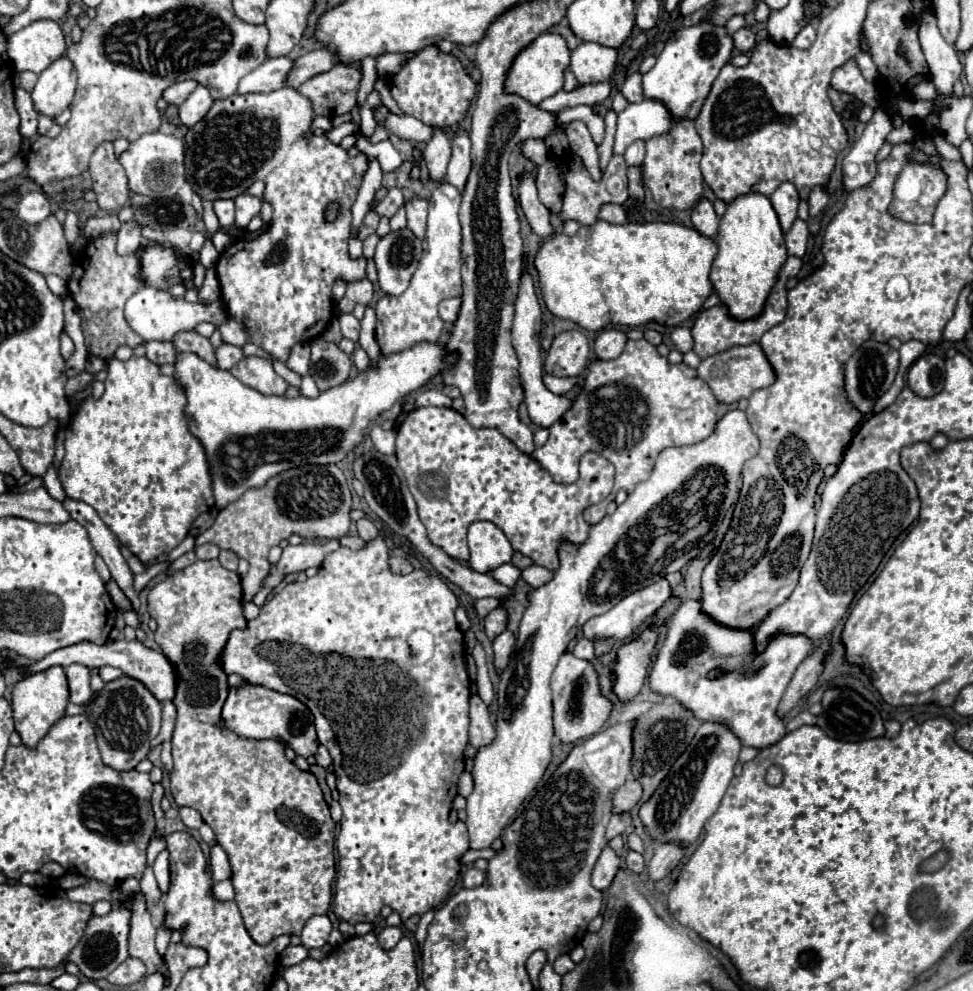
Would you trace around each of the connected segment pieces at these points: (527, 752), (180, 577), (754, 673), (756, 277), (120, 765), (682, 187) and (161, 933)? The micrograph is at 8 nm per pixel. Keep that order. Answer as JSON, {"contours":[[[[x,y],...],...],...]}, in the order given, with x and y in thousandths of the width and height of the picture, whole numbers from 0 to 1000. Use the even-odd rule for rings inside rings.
{"contours":[[[[752,414],[736,428],[736,434],[726,444],[711,450],[680,454],[668,482],[658,486],[645,498],[645,503],[633,513],[631,519],[623,519],[615,529],[606,531],[604,545],[600,545],[598,549],[588,549],[580,545],[573,551],[576,571],[573,575],[569,575],[569,583],[563,589],[557,589],[555,593],[543,597],[543,612],[534,626],[528,660],[512,690],[510,745],[506,747],[506,751],[493,755],[487,765],[485,775],[487,797],[479,805],[479,819],[481,819],[479,834],[485,858],[502,856],[508,850],[508,846],[516,842],[524,825],[530,821],[532,813],[551,795],[551,791],[555,789],[565,771],[569,749],[565,682],[573,670],[573,664],[582,656],[584,648],[592,644],[602,626],[625,618],[633,609],[633,593],[637,607],[641,601],[672,589],[687,577],[701,575],[711,563],[717,561],[717,557],[736,541],[738,527],[756,509],[761,474],[765,466],[777,458],[779,458],[779,442],[767,424],[767,418],[763,414]],[[670,543],[676,543],[676,553],[672,555],[670,555],[672,547]]],[[[201,565],[199,569],[179,577],[177,581],[173,581],[171,585],[162,587],[156,591],[156,595],[152,597],[152,618],[154,622],[162,628],[162,636],[160,636],[160,648],[164,650],[166,658],[175,664],[175,668],[181,672],[183,676],[183,696],[181,696],[181,704],[179,710],[183,714],[183,725],[181,725],[181,737],[179,737],[179,745],[177,745],[177,763],[179,763],[179,779],[175,783],[175,797],[179,803],[179,809],[183,813],[197,813],[208,821],[208,827],[220,838],[224,852],[232,858],[236,874],[238,874],[238,894],[240,894],[240,908],[249,920],[249,928],[255,934],[255,942],[259,945],[259,949],[263,949],[265,953],[275,953],[280,951],[284,945],[288,942],[306,942],[310,940],[312,930],[323,924],[323,922],[335,922],[339,916],[339,908],[341,908],[341,888],[345,884],[345,868],[343,868],[343,844],[345,844],[345,831],[339,825],[339,815],[333,809],[333,803],[323,781],[321,779],[310,779],[306,777],[294,763],[292,763],[292,753],[286,747],[255,747],[255,745],[247,745],[243,743],[238,737],[234,737],[228,727],[226,727],[226,716],[230,712],[230,706],[234,702],[234,688],[232,688],[232,680],[224,668],[232,644],[236,642],[236,638],[240,634],[253,634],[253,624],[249,622],[249,589],[247,589],[247,581],[245,577],[236,577],[232,575],[224,565]]],[[[705,605],[705,609],[701,609],[683,628],[687,640],[668,674],[668,696],[680,702],[695,704],[719,729],[738,729],[748,733],[763,753],[783,757],[798,751],[808,741],[804,725],[798,723],[798,714],[812,684],[816,682],[822,668],[830,662],[837,648],[830,642],[810,642],[802,638],[802,642],[793,642],[793,646],[789,646],[789,654],[785,658],[777,658],[777,652],[773,650],[773,638],[777,638],[779,630],[769,636],[744,634],[744,630],[736,630],[736,626],[728,626],[728,622],[719,618],[719,605]],[[734,674],[740,674],[744,682],[728,684],[728,678]]],[[[769,194],[769,198],[758,198],[752,202],[746,216],[740,220],[734,242],[738,246],[738,256],[732,266],[730,285],[736,297],[748,309],[754,321],[767,323],[779,319],[800,283],[804,266],[810,260],[806,250],[806,234],[791,200],[781,198],[779,194]]],[[[123,682],[111,690],[97,704],[88,710],[90,725],[99,739],[99,749],[109,773],[127,779],[140,775],[144,767],[150,765],[154,757],[156,745],[164,739],[164,725],[166,725],[166,708],[134,682]]],[[[701,121],[680,137],[668,139],[662,159],[662,186],[668,190],[672,202],[682,210],[709,212],[721,200],[721,143],[711,121]]],[[[169,932],[162,934],[162,945],[160,945],[160,957],[162,957],[162,963],[169,965],[173,953],[175,953],[175,942],[177,938],[175,936],[169,936]]]]}

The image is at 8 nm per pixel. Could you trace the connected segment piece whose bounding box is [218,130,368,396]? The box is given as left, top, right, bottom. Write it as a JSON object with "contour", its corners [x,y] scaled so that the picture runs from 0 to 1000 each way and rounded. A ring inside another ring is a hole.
{"contour":[[[321,131],[312,133],[308,141],[304,141],[292,161],[284,172],[280,172],[271,186],[271,196],[267,198],[269,204],[275,204],[282,212],[280,226],[271,236],[257,244],[240,244],[232,254],[228,254],[224,262],[224,283],[228,289],[228,303],[234,311],[236,321],[247,323],[257,335],[257,345],[265,347],[271,355],[275,355],[277,361],[251,361],[247,367],[243,367],[236,377],[243,379],[249,387],[269,396],[269,398],[292,398],[296,392],[296,385],[288,381],[280,365],[288,363],[294,365],[298,359],[298,353],[304,345],[317,345],[329,339],[331,333],[335,333],[339,321],[341,321],[341,289],[347,281],[356,285],[366,285],[376,281],[376,260],[362,262],[358,258],[358,240],[360,240],[360,224],[362,214],[360,208],[366,202],[366,194],[372,186],[372,178],[378,172],[378,159],[374,155],[368,155],[366,159],[360,159],[358,153],[345,145],[341,145],[335,137],[323,137]],[[345,204],[349,208],[349,214],[343,224],[333,222],[335,208]]]}

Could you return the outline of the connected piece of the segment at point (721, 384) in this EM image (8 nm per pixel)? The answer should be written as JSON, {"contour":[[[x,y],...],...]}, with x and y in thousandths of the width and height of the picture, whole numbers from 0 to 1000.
{"contour":[[[779,347],[754,349],[746,355],[740,355],[740,357],[734,357],[730,361],[721,363],[717,369],[717,379],[730,390],[736,404],[744,406],[744,408],[754,408],[763,402],[769,402],[775,394],[787,392],[798,383],[798,377]]]}

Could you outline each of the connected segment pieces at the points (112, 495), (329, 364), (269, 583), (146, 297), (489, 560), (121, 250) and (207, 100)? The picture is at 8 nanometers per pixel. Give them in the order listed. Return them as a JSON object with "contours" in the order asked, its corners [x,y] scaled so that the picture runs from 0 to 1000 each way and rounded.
{"contours":[[[[136,359],[129,365],[115,361],[107,398],[101,404],[95,400],[84,404],[67,435],[68,460],[60,472],[60,480],[68,501],[92,509],[123,549],[146,569],[158,567],[164,559],[179,555],[193,541],[197,525],[206,517],[210,519],[220,513],[210,450],[195,438],[189,410],[191,400],[187,392],[175,379],[166,379],[164,371],[152,361]]],[[[333,341],[321,345],[319,379],[323,381],[329,394],[337,394],[347,387],[354,387],[358,383],[360,371],[362,371],[360,359],[354,357],[345,347],[335,345]]],[[[339,545],[335,549],[323,549],[323,547],[310,547],[306,551],[294,551],[288,565],[284,569],[277,569],[277,577],[271,583],[271,593],[267,593],[267,597],[259,603],[259,607],[263,612],[271,612],[271,607],[275,605],[275,601],[282,597],[282,593],[296,581],[296,579],[304,579],[310,577],[314,573],[327,573],[333,563],[347,555],[349,547],[347,545]]],[[[146,289],[140,297],[136,297],[129,305],[127,311],[127,319],[132,329],[148,343],[148,345],[156,345],[156,343],[177,343],[179,337],[189,335],[189,333],[199,333],[201,327],[206,325],[218,325],[218,327],[226,327],[232,321],[232,311],[230,307],[218,305],[214,309],[201,305],[195,307],[189,301],[179,301],[173,293],[164,293],[164,291],[156,291],[156,289]]],[[[485,527],[481,533],[481,569],[489,577],[502,577],[524,567],[528,555],[520,539],[506,527]]],[[[127,224],[125,230],[119,236],[121,246],[119,246],[119,254],[125,258],[138,256],[144,246],[146,246],[146,236],[144,236],[144,228],[140,224]]],[[[203,87],[203,89],[189,101],[189,105],[185,105],[185,111],[183,111],[185,123],[187,123],[189,127],[197,129],[199,125],[203,125],[203,123],[212,117],[212,113],[214,113],[214,109],[218,107],[218,103],[220,103],[220,101],[216,99],[214,89]]]]}

